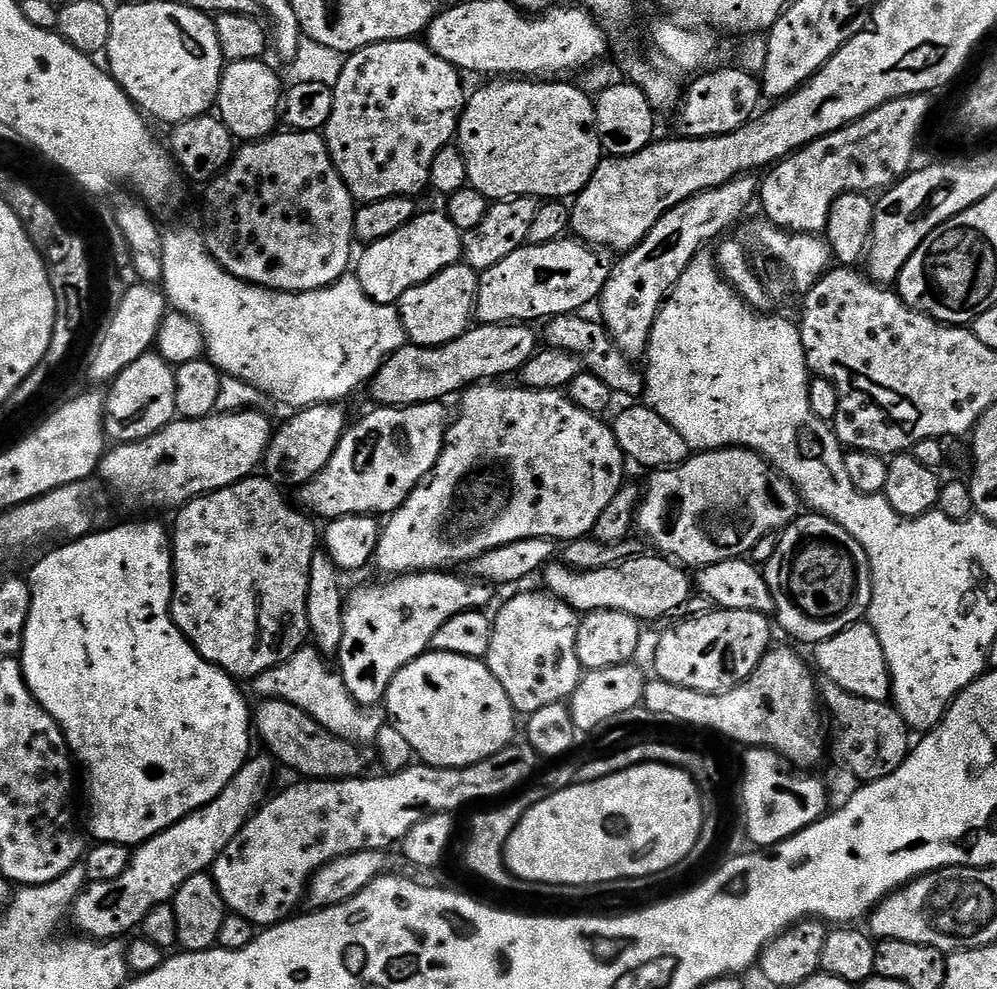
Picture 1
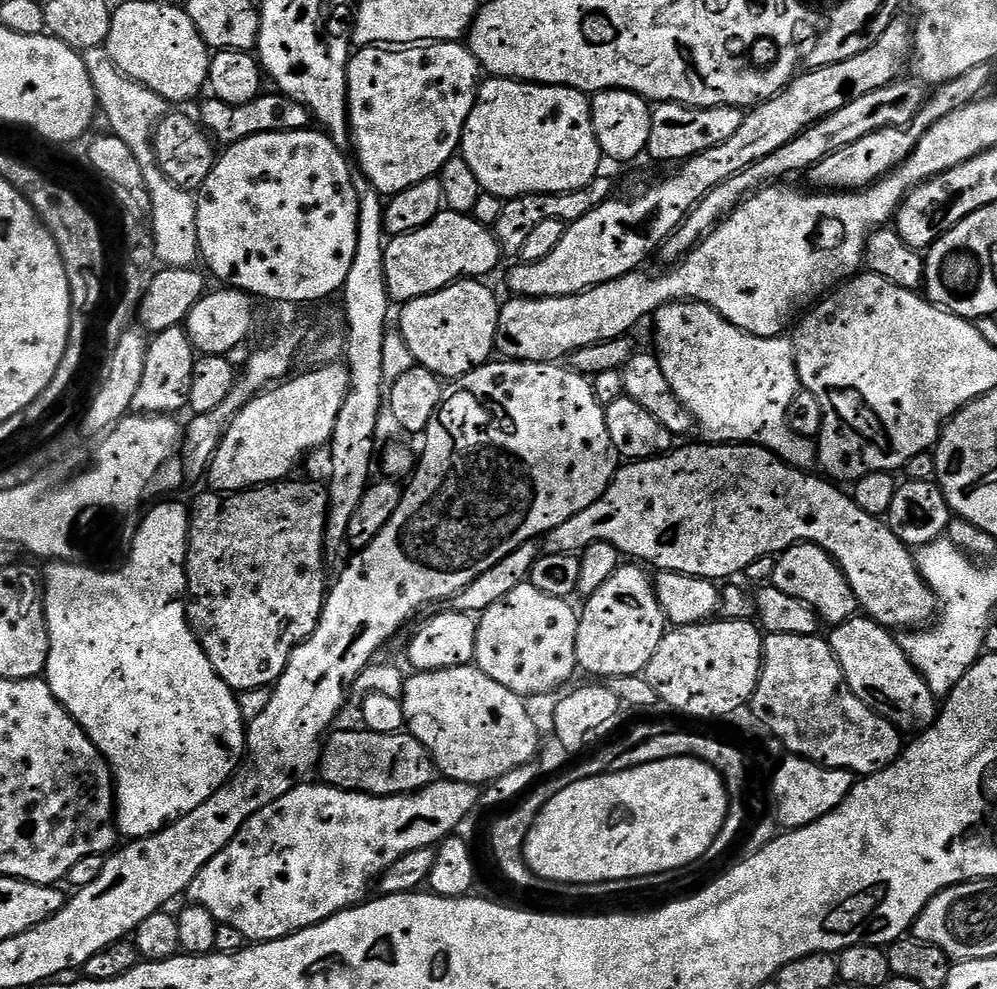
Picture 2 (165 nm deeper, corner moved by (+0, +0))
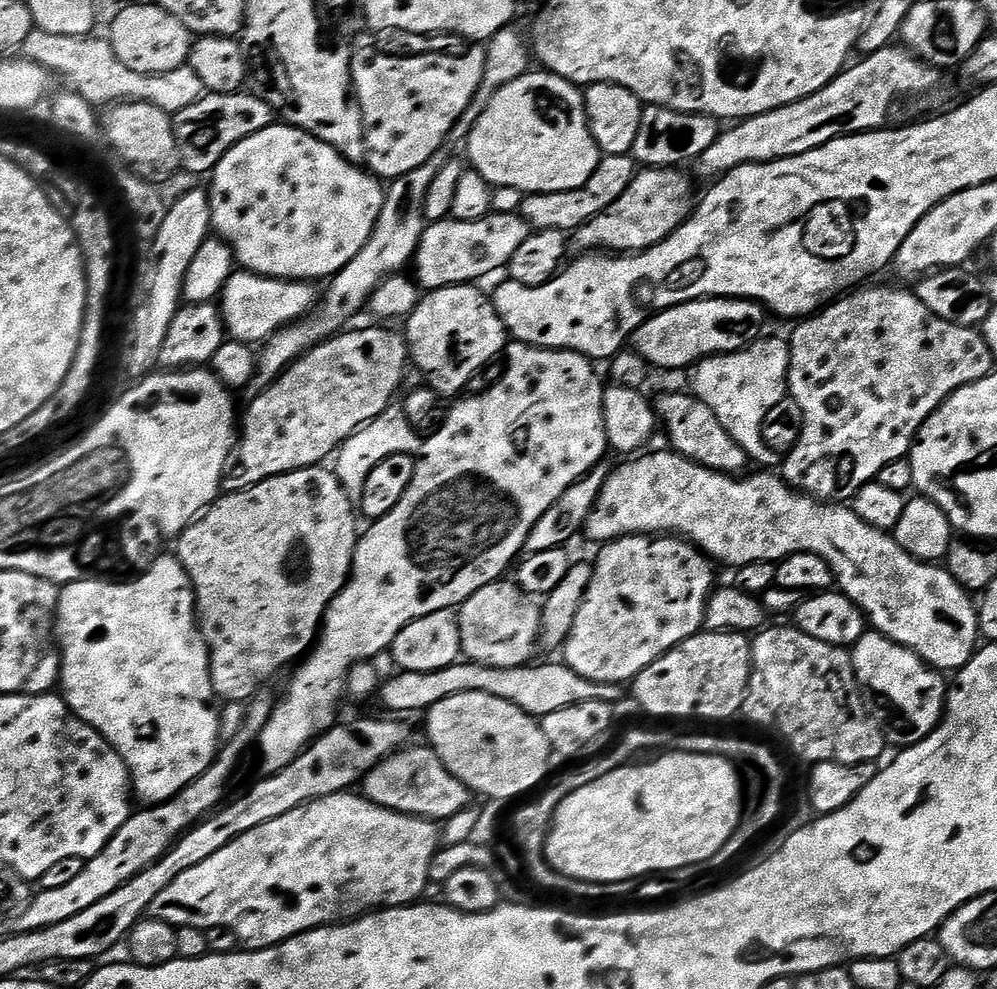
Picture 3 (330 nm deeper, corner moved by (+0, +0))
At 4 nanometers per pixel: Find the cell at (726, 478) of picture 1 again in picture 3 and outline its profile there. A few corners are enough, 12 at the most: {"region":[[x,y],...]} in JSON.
{"region":[[671,450],[613,467],[582,529],[717,565],[818,554],[875,631],[941,673],[980,617],[947,567],[851,507]]}

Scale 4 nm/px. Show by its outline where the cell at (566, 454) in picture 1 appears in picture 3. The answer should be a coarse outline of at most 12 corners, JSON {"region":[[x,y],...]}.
{"region":[[507,345],[423,441],[258,741],[286,767],[350,670],[459,609],[609,451],[577,352]]}

